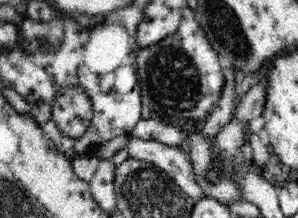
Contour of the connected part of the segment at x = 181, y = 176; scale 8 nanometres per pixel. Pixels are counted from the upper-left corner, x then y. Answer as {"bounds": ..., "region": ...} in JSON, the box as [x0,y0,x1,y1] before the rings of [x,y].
{"bounds":[126,136,205,200],"region":[[[128,136],[126,147],[130,157],[150,161],[165,170],[177,185],[195,200],[205,198],[203,188],[199,186],[197,172],[193,168],[191,156],[178,147],[167,147],[156,141],[143,141]]]}

